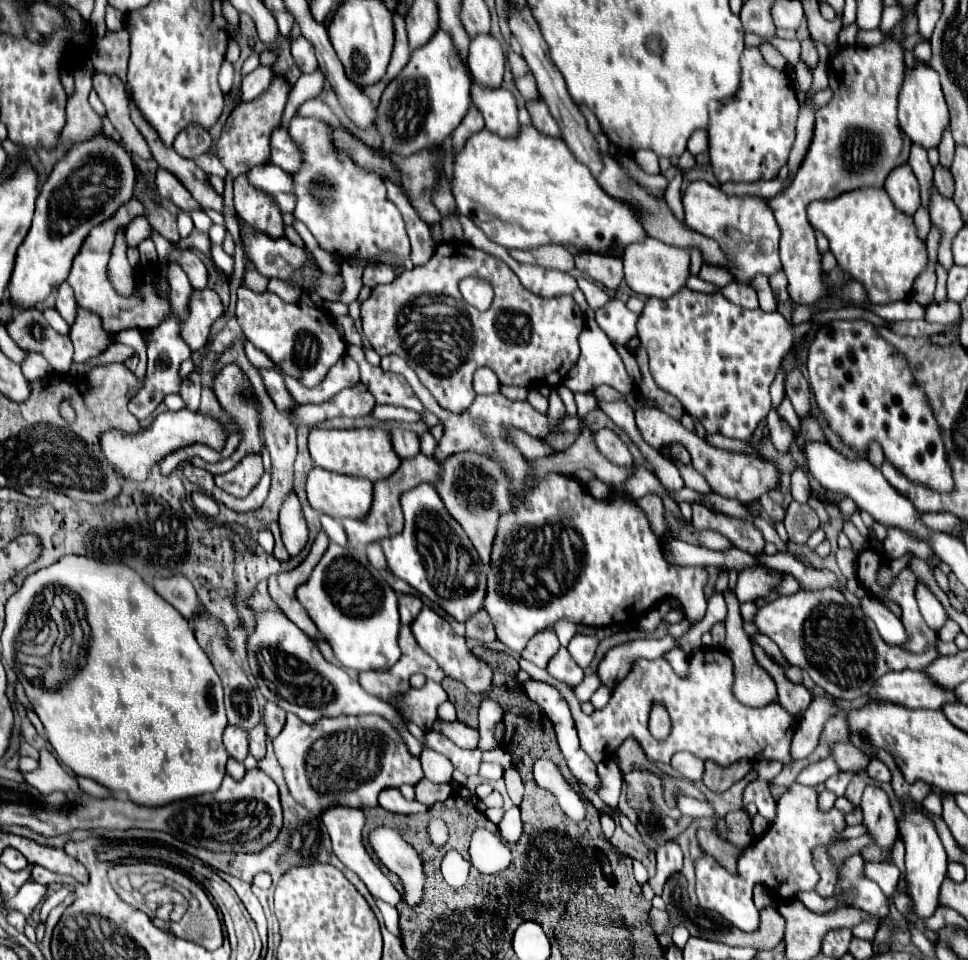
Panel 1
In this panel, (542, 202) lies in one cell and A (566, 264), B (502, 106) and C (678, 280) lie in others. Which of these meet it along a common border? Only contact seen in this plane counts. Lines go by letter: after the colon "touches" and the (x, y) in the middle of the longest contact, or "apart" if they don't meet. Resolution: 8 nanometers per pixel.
A: touches (536, 247)
B: touches (500, 135)
C: touches (635, 241)

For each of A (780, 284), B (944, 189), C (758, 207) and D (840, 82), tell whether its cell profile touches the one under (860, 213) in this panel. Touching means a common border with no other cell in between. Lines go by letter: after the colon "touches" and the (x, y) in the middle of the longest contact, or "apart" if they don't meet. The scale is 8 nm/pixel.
A: apart
B: apart
C: apart
D: touches (832, 200)

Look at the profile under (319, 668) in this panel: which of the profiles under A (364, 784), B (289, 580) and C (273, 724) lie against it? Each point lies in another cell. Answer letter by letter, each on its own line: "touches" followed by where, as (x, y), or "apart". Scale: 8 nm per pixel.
A: touches (361, 714)
B: touches (296, 625)
C: touches (278, 706)

